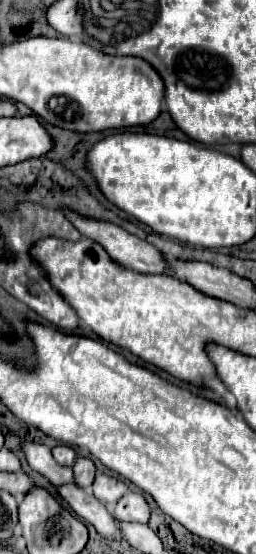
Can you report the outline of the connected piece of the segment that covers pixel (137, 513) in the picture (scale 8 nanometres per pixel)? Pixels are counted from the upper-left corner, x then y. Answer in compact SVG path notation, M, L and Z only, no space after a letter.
M129 491L125 497L121 497L113 509L113 515L119 521L137 521L147 523L149 521L149 505L141 493Z

